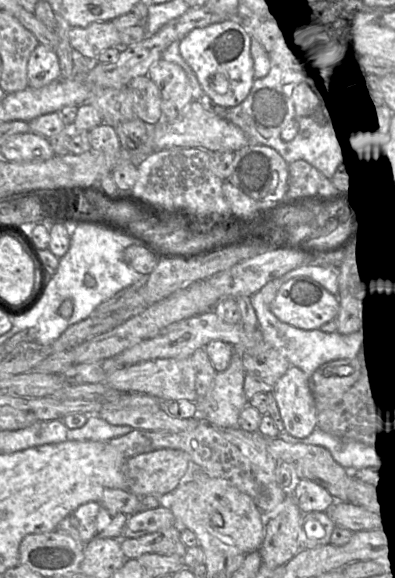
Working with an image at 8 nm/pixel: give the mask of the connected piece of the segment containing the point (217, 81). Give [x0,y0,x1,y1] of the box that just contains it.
[179,23,254,109]

